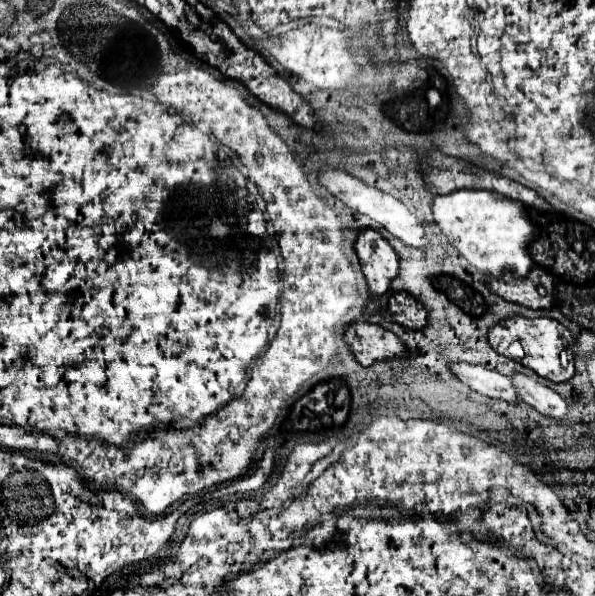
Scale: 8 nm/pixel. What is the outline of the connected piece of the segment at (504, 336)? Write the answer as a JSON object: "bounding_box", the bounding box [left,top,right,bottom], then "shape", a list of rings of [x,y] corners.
{"bounding_box":[489,317,575,381],"shape":[[[509,317],[509,321],[501,321],[493,329],[489,329],[489,345],[493,345],[493,349],[499,351],[499,353],[507,353],[507,343],[515,343],[515,341],[519,341],[525,349],[523,365],[533,369],[537,375],[541,375],[549,381],[567,381],[569,377],[573,377],[573,373],[575,373],[573,359],[563,369],[561,363],[559,363],[559,353],[563,349],[567,349],[571,353],[575,341],[573,341],[573,335],[561,323],[557,323],[555,319],[549,319],[549,317],[539,317],[539,319]]]}

